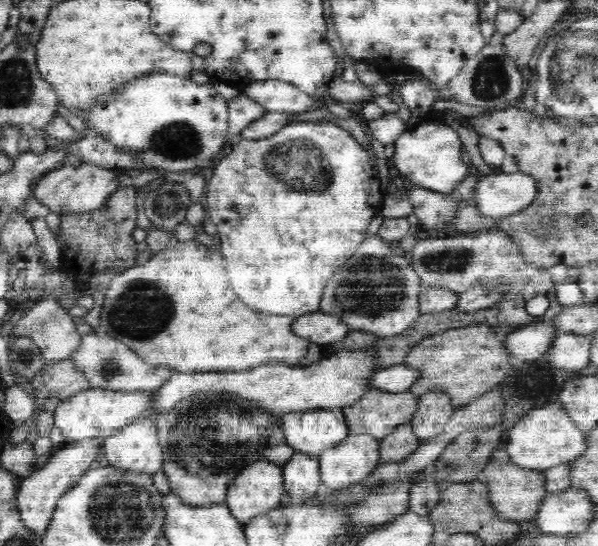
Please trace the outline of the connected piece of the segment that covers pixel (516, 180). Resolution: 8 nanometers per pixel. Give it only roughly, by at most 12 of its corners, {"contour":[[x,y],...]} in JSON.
{"contour":[[526,172],[479,177],[487,216],[527,208],[538,180]]}

